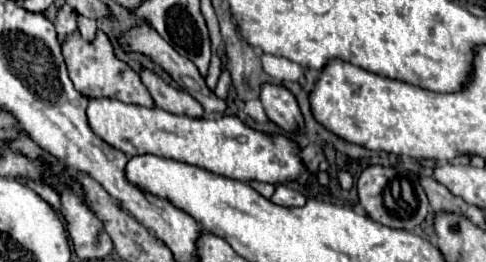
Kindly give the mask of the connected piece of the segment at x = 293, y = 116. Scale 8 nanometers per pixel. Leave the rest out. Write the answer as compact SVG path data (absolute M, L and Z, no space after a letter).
M263 83L259 101L263 103L267 117L273 123L277 123L283 131L291 133L291 131L303 127L303 115L299 111L299 105L297 105L293 93L287 87Z

